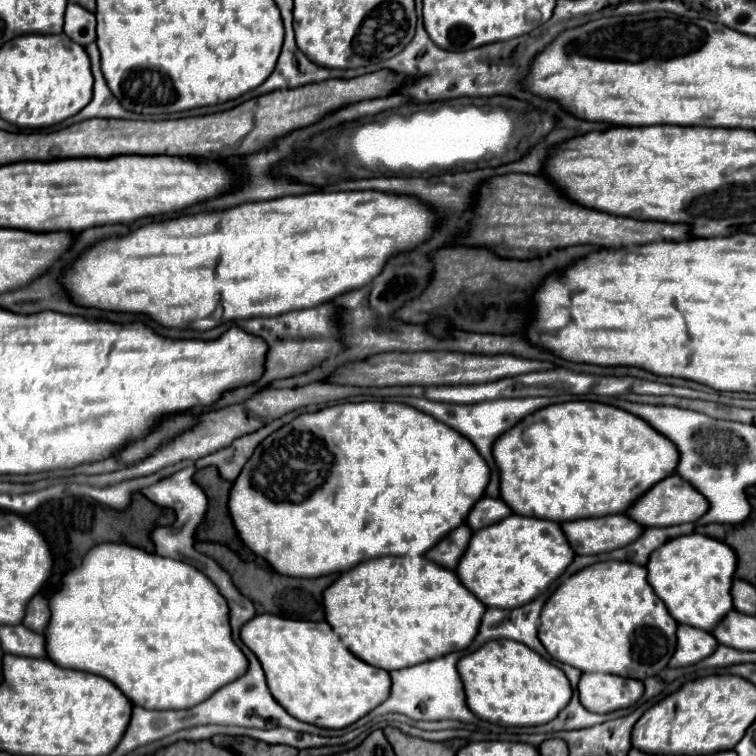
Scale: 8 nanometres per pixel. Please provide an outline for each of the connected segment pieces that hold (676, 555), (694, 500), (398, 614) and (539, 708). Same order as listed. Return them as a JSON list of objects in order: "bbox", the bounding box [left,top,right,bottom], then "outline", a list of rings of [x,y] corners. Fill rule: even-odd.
[{"bbox":[646,533,736,631],"outline":[[[690,533],[666,541],[664,547],[652,553],[646,569],[650,587],[664,601],[666,609],[678,623],[712,631],[732,609],[730,587],[736,571],[736,555],[718,539]]]},{"bbox":[624,475,708,527],"outline":[[[670,475],[664,481],[658,481],[652,489],[648,489],[648,493],[644,493],[644,497],[640,497],[640,501],[636,501],[636,505],[632,505],[632,509],[628,509],[628,513],[624,515],[634,519],[642,527],[668,527],[676,523],[696,521],[706,511],[708,501],[688,481],[680,479],[678,475]]]},{"bbox":[322,557,486,671],"outline":[[[378,557],[362,561],[360,565],[344,571],[322,593],[326,623],[334,627],[334,633],[344,645],[362,661],[370,661],[374,667],[392,671],[418,665],[420,661],[432,661],[444,653],[466,649],[478,633],[482,613],[486,607],[460,585],[454,571],[448,571],[424,557]]]},{"bbox":[456,641,572,727],"outline":[[[488,641],[478,651],[464,655],[456,669],[464,683],[468,709],[478,719],[498,723],[502,727],[544,725],[552,721],[572,697],[566,675],[518,641]]]}]

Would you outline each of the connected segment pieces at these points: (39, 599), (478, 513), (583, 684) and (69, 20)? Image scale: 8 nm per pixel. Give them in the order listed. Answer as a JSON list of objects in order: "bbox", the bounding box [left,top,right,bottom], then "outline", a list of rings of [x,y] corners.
[{"bbox":[24,595,50,633],"outline":[[[42,595],[32,597],[32,601],[28,603],[26,615],[24,615],[24,627],[32,629],[34,633],[44,633],[46,625],[50,619],[50,609],[48,609],[48,601]]]},{"bbox":[466,497,512,531],"outline":[[[482,497],[474,507],[472,513],[468,513],[466,523],[472,531],[478,531],[486,525],[492,525],[504,517],[508,517],[512,511],[510,507],[502,501],[502,499],[490,499],[490,497]]]},{"bbox":[578,673,642,713],"outline":[[[582,673],[578,683],[580,703],[592,713],[610,713],[632,707],[642,693],[642,681],[606,673]]]},{"bbox":[64,3,96,47],"outline":[[[70,3],[66,7],[64,33],[82,47],[96,41],[96,17],[94,17],[94,13],[90,13],[88,9],[84,9],[76,3]]]}]

